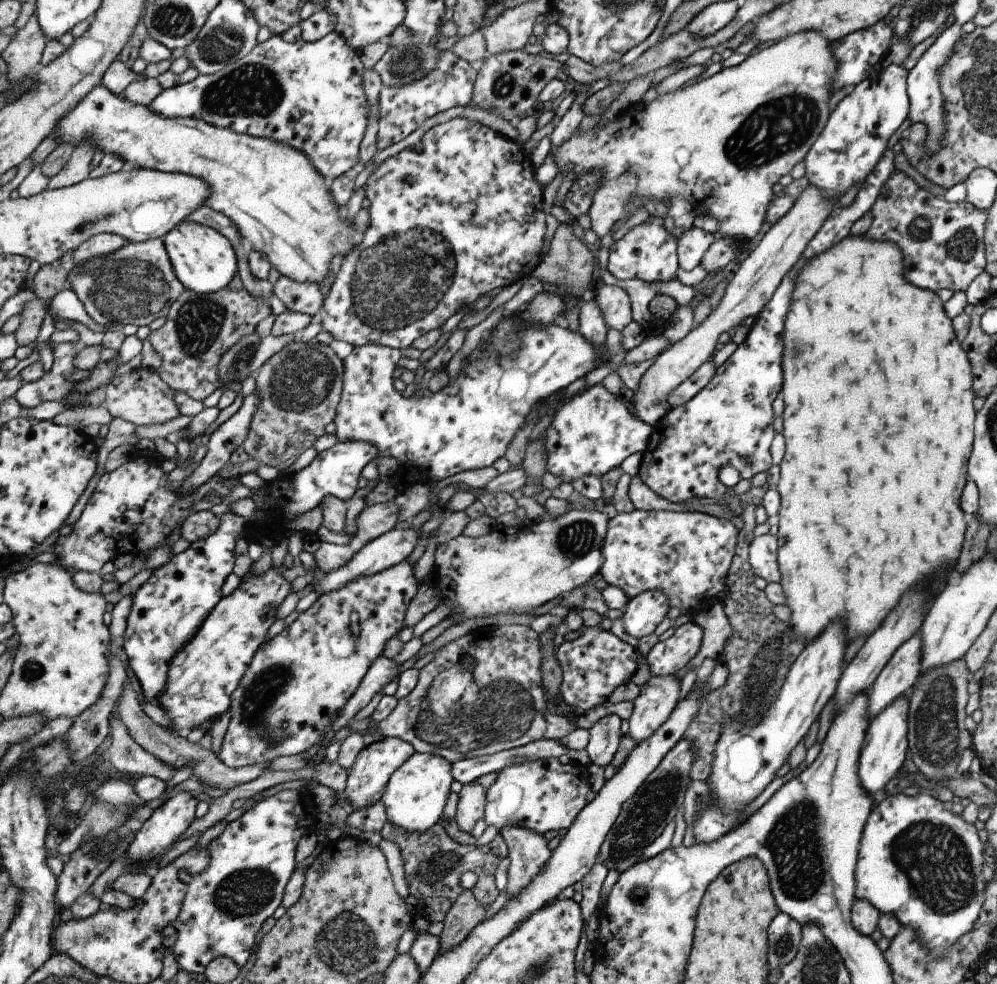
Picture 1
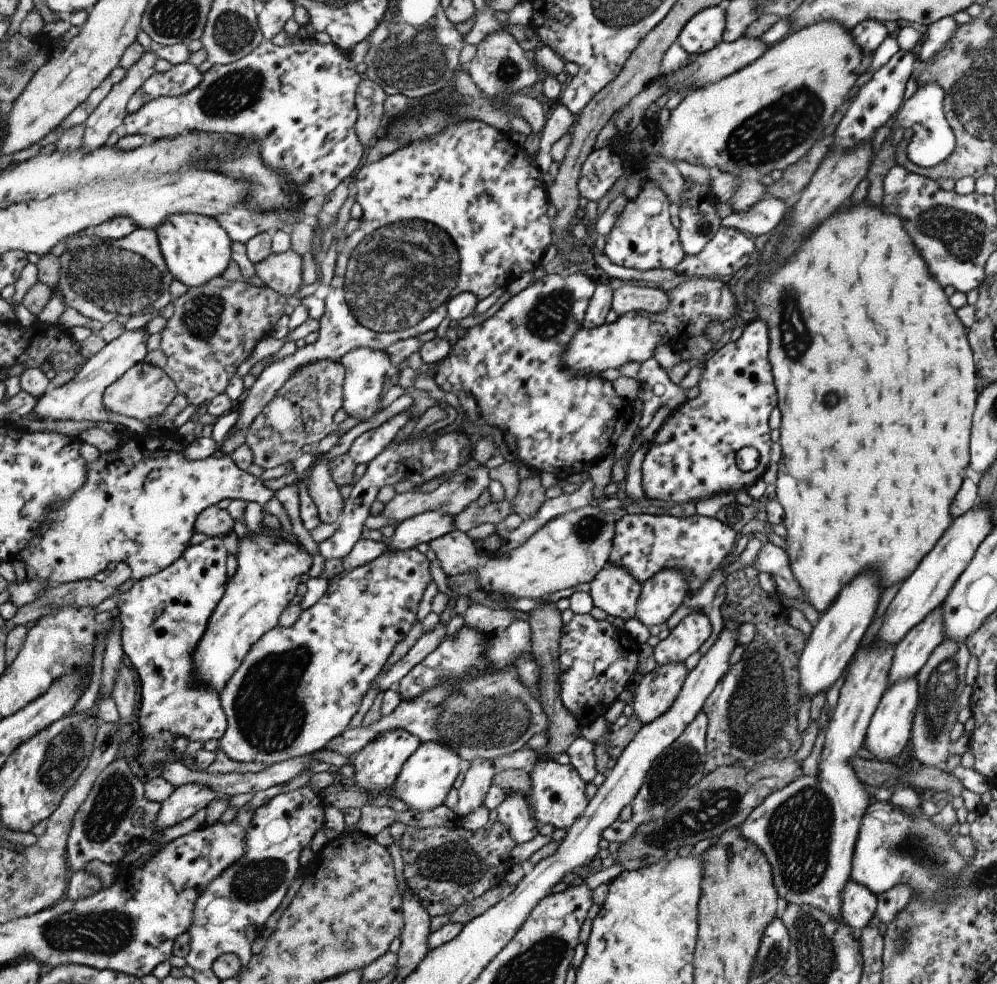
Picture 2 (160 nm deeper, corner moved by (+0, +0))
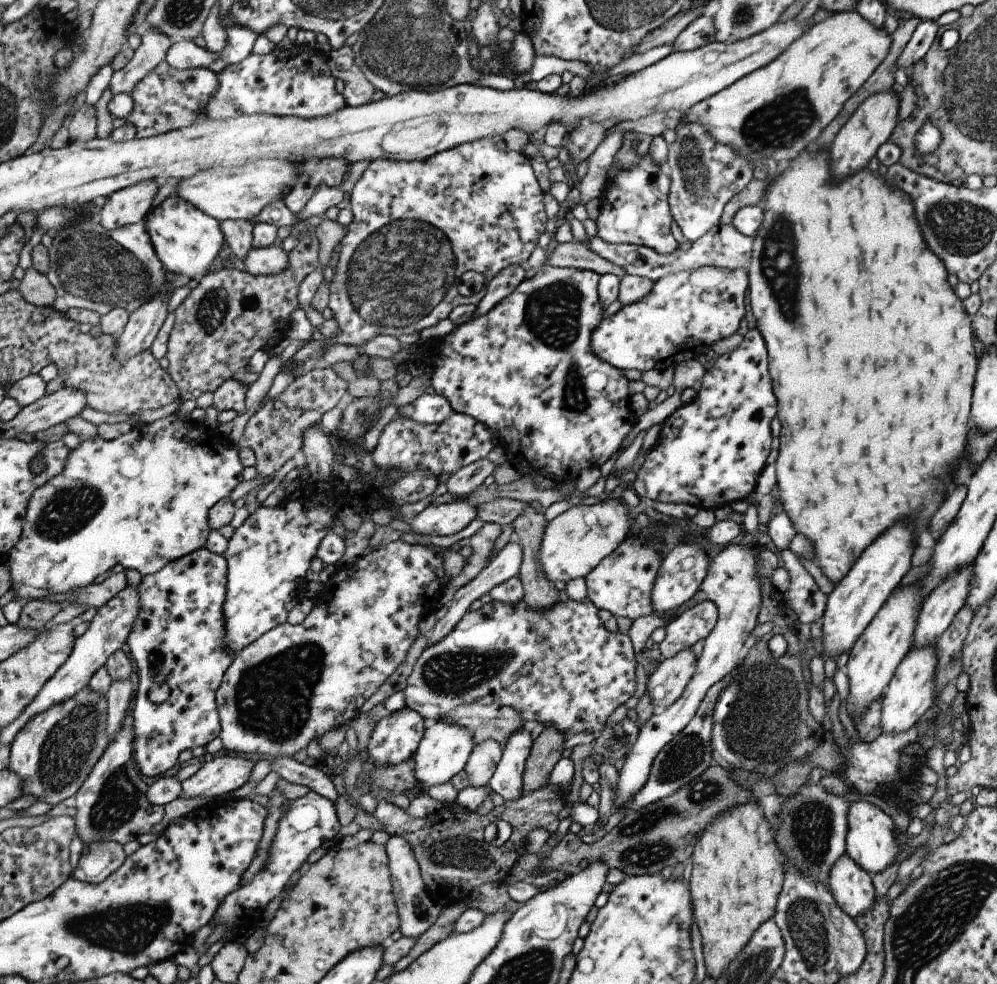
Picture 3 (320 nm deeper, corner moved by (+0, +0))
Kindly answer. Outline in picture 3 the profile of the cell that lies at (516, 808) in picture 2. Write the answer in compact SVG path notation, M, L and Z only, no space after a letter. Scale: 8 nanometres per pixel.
M530 725L515 729L502 748L502 755L495 765L487 785L505 801L516 799L522 794L522 774L525 759L532 745Z

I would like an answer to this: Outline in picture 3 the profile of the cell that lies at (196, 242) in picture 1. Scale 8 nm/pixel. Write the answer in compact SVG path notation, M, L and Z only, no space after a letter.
M175 192L150 211L145 217L145 224L165 269L169 273L183 274L189 278L201 278L209 273L213 262L219 260L219 252L226 241L220 220Z

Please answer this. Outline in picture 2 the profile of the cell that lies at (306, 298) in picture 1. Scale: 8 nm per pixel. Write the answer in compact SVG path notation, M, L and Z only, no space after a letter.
M289 249L282 253L271 253L265 260L255 264L256 274L260 280L283 293L285 296L293 296L308 293L303 286L303 260L297 252Z

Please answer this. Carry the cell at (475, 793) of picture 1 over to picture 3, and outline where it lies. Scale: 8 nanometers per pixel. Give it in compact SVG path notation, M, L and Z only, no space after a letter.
M485 739L475 746L465 770L469 773L473 787L484 787L493 774L495 765L502 755L502 748L498 742Z

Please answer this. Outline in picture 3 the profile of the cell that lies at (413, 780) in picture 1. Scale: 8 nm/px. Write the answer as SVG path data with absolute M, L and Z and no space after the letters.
M445 719L430 723L414 756L419 787L429 791L431 787L453 780L455 775L466 768L475 746L474 732L470 728L457 723L448 723Z

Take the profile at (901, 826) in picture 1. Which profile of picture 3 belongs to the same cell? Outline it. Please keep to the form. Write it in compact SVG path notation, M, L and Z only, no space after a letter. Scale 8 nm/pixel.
M863 799L852 801L848 804L846 819L845 855L868 873L873 875L881 872L891 862L903 857L898 848L898 838L901 832L895 826L891 817L883 813L879 807Z

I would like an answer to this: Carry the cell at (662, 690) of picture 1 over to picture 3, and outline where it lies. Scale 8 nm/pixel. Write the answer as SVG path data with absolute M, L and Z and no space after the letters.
M690 649L663 659L651 672L647 686L648 697L656 711L664 710L675 702L695 672L696 658Z

